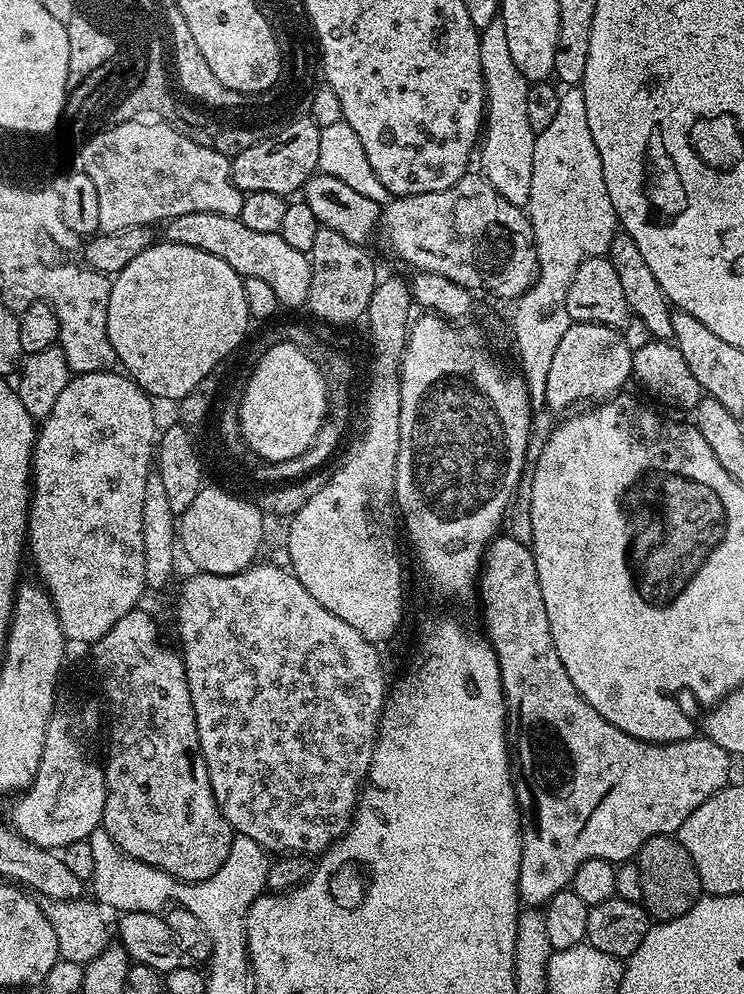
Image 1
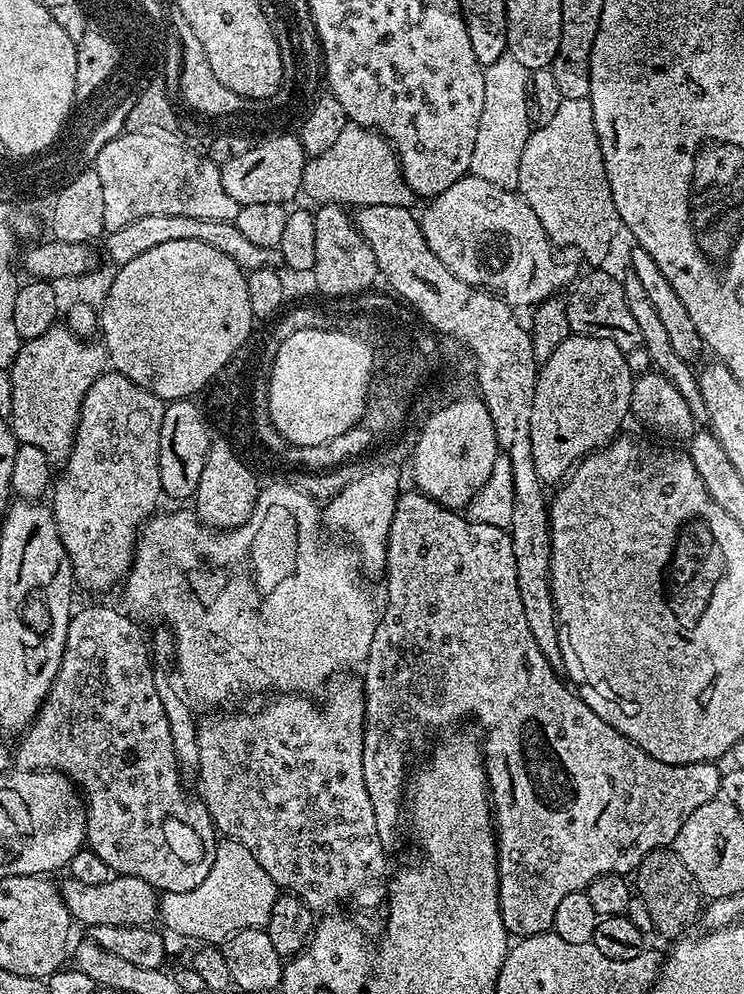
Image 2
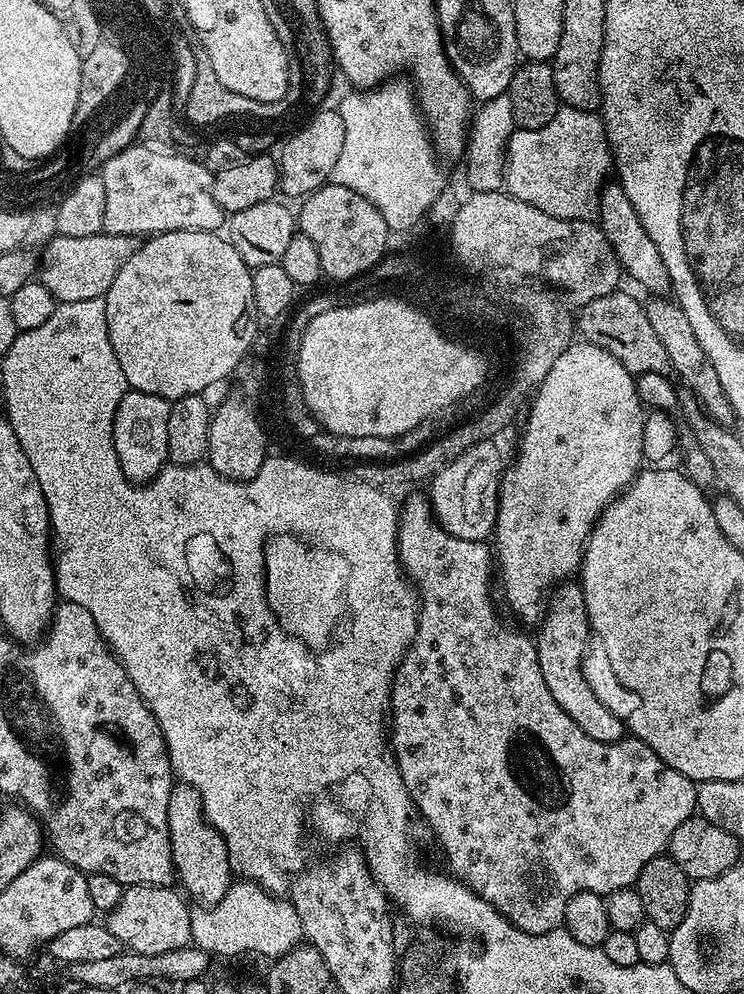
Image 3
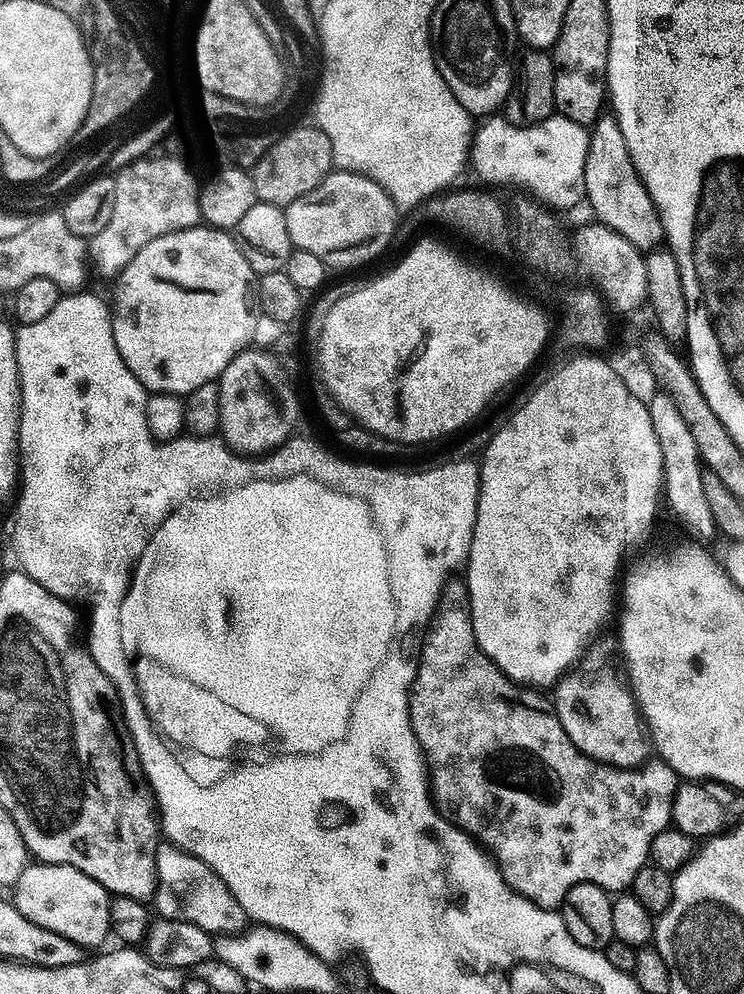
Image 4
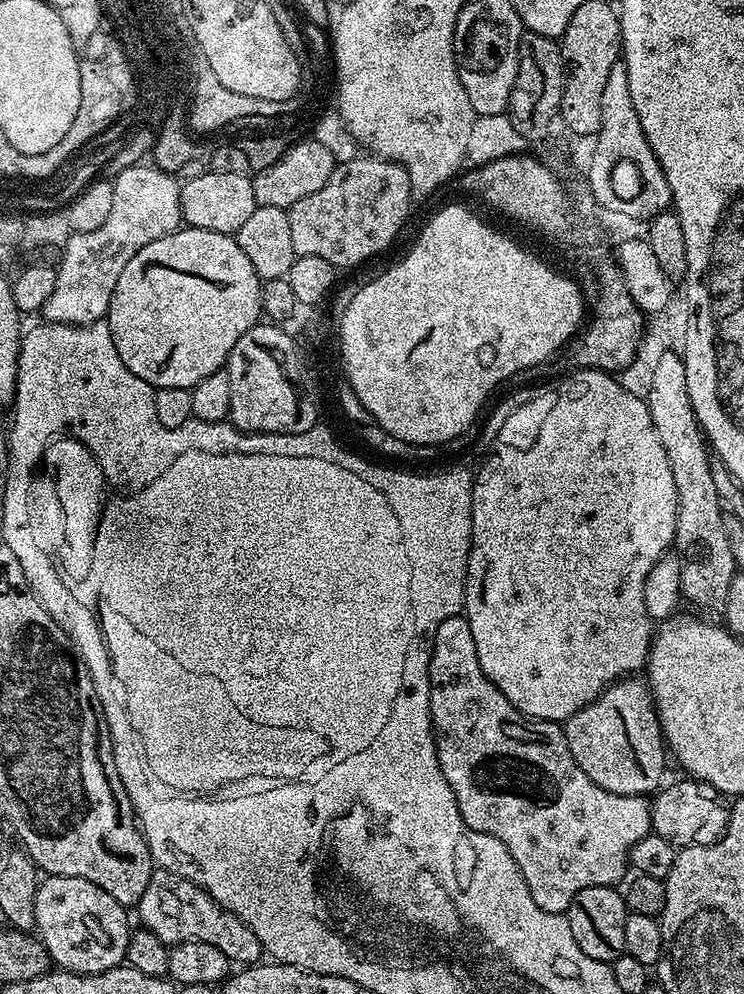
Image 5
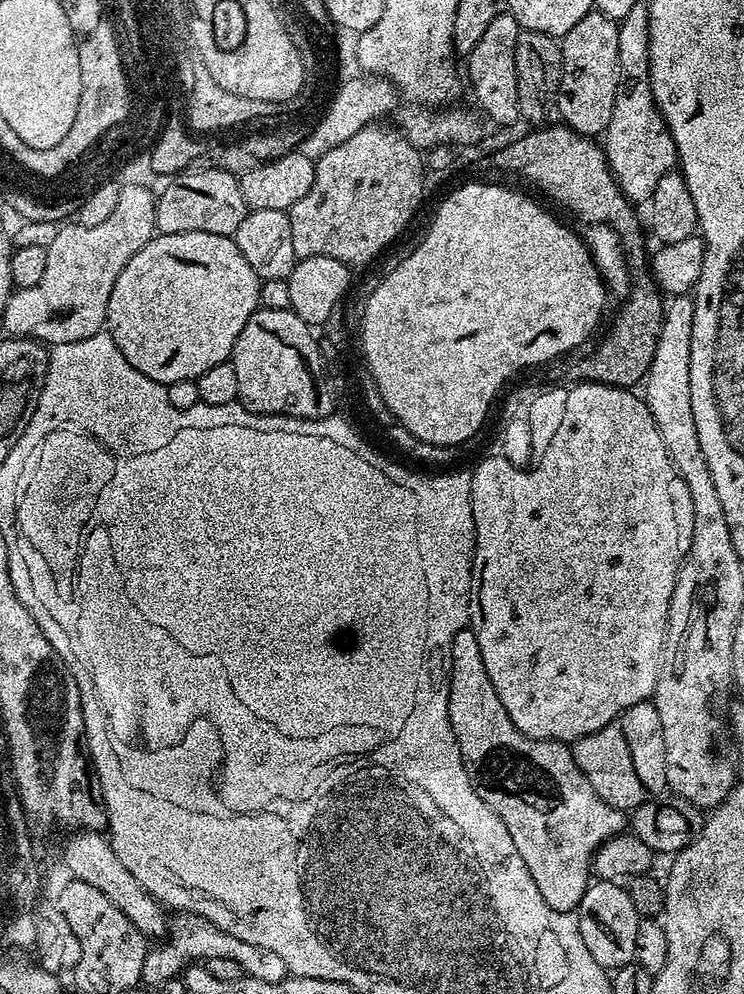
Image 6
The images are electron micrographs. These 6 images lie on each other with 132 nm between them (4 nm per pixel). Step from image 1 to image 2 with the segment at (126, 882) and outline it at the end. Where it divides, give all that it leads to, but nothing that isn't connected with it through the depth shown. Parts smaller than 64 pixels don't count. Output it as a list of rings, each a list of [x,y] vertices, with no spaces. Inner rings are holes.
[[[224,838],[217,843],[210,873],[200,886],[194,890],[166,892],[159,897],[158,918],[169,933],[196,938],[206,944],[222,944],[240,930],[267,927],[277,895],[275,882],[254,854],[237,840]],[[248,908],[256,908],[256,916],[244,916]]]

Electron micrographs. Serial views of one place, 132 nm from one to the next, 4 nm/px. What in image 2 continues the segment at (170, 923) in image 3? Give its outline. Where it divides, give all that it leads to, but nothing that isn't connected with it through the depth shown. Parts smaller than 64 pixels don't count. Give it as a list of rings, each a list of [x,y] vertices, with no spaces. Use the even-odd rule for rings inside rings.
[[[116,874],[97,885],[64,878],[64,881],[59,881],[58,887],[73,921],[77,925],[85,924],[88,930],[94,926],[148,926],[158,916],[158,893],[142,882],[142,878]]]

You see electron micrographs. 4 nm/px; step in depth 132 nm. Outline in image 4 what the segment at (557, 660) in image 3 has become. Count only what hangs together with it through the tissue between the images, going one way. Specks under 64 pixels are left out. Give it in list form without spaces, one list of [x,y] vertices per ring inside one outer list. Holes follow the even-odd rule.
[[[600,644],[594,648],[585,651],[579,663],[556,680],[551,689],[551,707],[558,722],[562,722],[562,730],[566,730],[566,738],[582,754],[612,768],[616,768],[616,762],[622,762],[622,768],[638,768],[649,759],[650,737],[636,706],[636,697],[623,683],[616,684],[616,672],[612,669],[613,645],[611,648]]]

